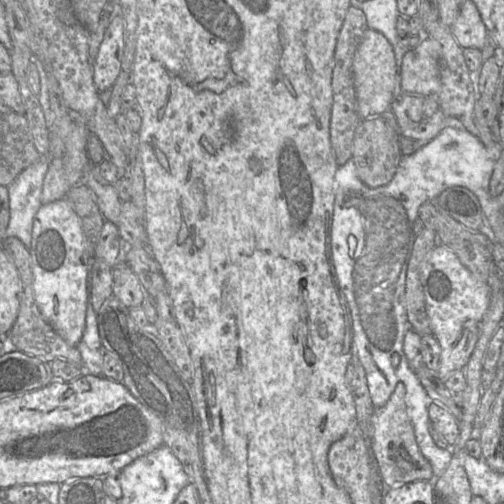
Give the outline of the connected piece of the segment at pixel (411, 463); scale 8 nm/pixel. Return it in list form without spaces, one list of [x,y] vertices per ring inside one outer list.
[[[398,383],[387,403],[381,408],[375,408],[372,416],[369,450],[388,489],[418,480],[434,481],[436,478],[431,464],[418,447],[412,423],[406,413],[404,396],[405,386],[403,383]]]

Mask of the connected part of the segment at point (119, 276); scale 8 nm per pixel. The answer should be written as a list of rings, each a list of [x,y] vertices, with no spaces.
[[[120,262],[112,270],[113,295],[127,308],[142,306],[145,291],[129,264]]]

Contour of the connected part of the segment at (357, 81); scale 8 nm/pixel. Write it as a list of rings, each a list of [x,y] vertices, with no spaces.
[[[365,30],[353,57],[352,78],[361,119],[380,117],[390,109],[394,99],[396,63],[391,44],[380,32]]]

